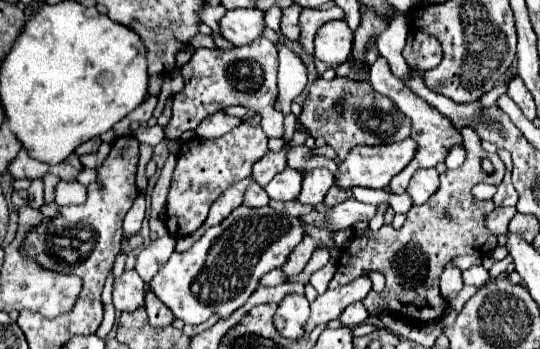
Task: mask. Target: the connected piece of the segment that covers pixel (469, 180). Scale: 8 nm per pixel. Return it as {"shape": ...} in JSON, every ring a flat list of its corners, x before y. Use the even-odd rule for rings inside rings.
{"shape":[[464,127,462,137,466,147,464,165,460,169,442,173,438,191,424,205,412,207,406,223,400,229,394,229,392,225,382,225,378,231,354,229,350,243,338,257,338,269,330,281,330,289,346,285,360,275,368,275,370,271,378,271,386,277,386,287,380,293,370,291,364,299,364,307,372,317,378,317,386,311,408,319,410,323,430,323,442,319,446,301,444,297,440,297,438,277,444,269,444,263,456,255,474,255,474,241,478,247,476,253,480,253,492,239,492,233,486,229,484,219,496,209,496,205,494,201,476,201,470,195,470,189,482,181,498,185,504,177,504,163,496,153,486,153,480,147,480,137,472,129],[482,157,494,163,492,173,484,173]]}

